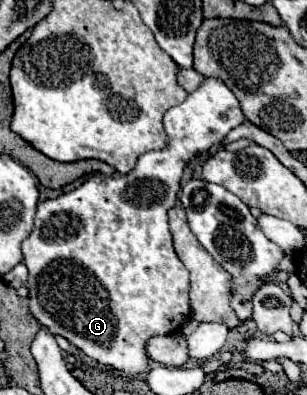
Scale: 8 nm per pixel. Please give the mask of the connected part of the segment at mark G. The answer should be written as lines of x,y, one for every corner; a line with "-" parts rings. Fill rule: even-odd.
204,79
184,103
166,111
164,131
168,143
162,151
144,153
136,167
124,177
94,175
74,191
38,203
34,229
22,243
22,253
30,273
26,283
30,291
30,315
40,327
46,327
52,335
62,335
90,359
112,367
126,377
146,371
150,365
146,341
180,331
184,321
192,315
188,297
190,273
172,247
166,213
174,207
186,161
222,141
224,135
242,121
244,115
234,93
218,79

